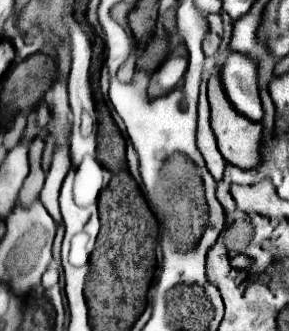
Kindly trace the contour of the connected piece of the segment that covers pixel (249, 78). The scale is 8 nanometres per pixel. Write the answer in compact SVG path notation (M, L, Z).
M229 53L221 67L221 79L235 109L253 121L261 121L263 105L257 87L257 63L243 53Z

